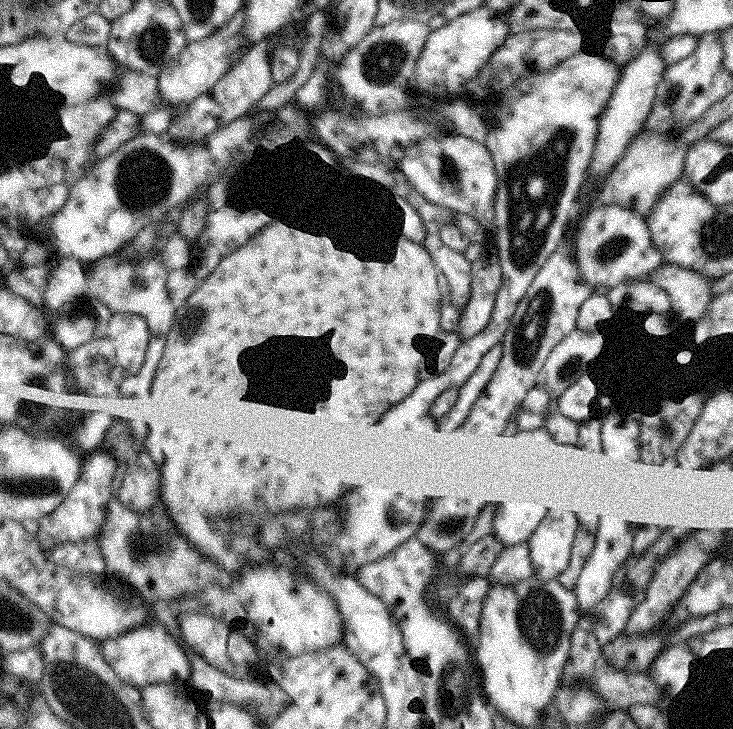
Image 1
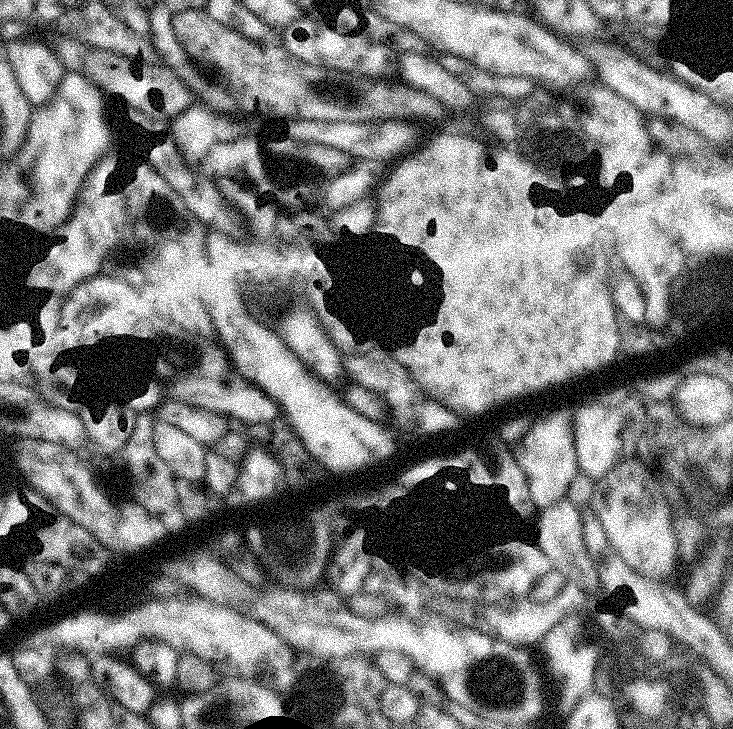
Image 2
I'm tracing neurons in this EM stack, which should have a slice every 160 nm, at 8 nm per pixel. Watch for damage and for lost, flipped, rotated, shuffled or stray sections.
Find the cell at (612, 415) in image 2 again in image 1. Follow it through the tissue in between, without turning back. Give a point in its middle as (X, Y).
(158, 655)

